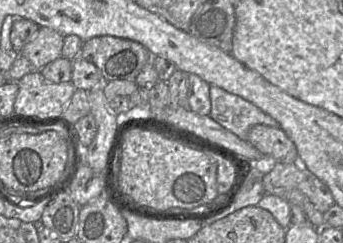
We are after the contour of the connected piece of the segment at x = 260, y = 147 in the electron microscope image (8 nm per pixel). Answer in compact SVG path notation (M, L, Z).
M253 125L248 130L246 141L263 155L273 157L276 162L291 164L298 158L294 143L281 128Z

